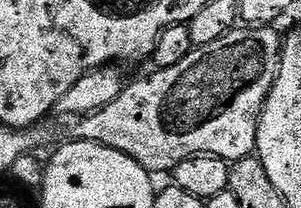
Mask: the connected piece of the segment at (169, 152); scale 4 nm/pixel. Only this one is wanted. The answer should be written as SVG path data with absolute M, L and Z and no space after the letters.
M237 27L222 35L222 39L214 39L214 43L193 47L182 63L156 69L153 77L144 77L133 85L132 82L125 84L122 95L118 95L114 103L69 124L72 126L67 136L73 141L93 141L122 151L122 155L134 159L152 175L167 174L176 169L182 159L201 157L203 153L229 163L253 156L260 116L280 70L282 37L274 30L272 27Z

